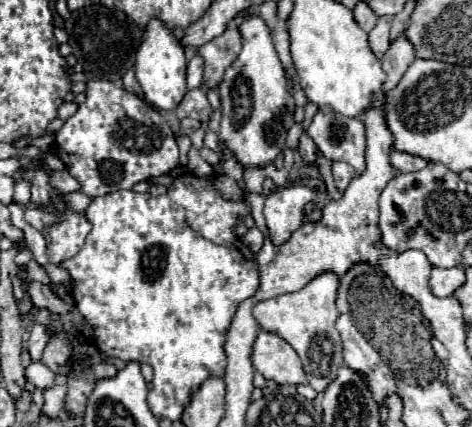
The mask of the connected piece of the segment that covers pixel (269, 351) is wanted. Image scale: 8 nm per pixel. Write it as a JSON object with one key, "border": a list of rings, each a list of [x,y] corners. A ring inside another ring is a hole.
{"border":[[[260,331],[254,343],[252,363],[258,373],[262,373],[266,379],[276,381],[278,385],[284,385],[284,383],[306,385],[308,383],[304,375],[304,367],[296,351],[282,337],[274,333]]]}

